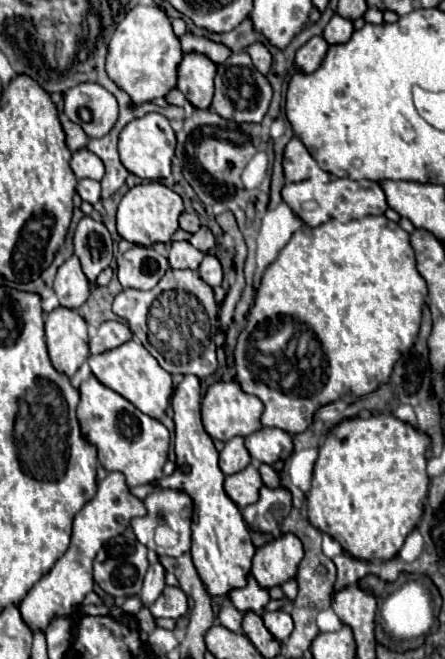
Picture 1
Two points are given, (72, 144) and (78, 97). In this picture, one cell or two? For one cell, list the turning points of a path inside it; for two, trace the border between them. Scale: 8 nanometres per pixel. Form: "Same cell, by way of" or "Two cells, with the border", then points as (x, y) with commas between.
Two cells, with the border (64, 112), (71, 122), (81, 126), (90, 139)

